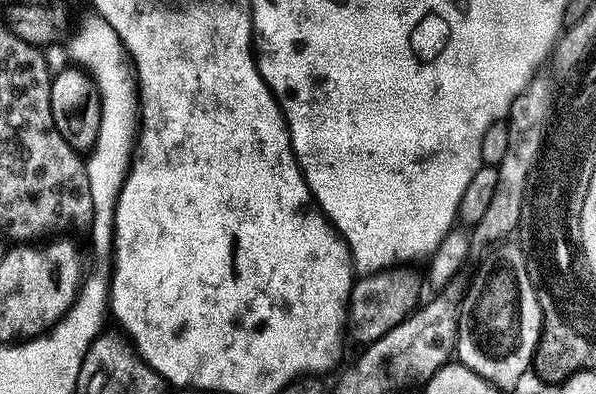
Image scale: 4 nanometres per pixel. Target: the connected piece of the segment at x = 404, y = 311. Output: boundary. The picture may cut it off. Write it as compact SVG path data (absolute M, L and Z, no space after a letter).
M388 270L374 272L356 279L351 286L351 296L345 309L345 332L358 346L377 342L393 326L397 326L405 317L410 316L420 303L419 280L411 270Z

